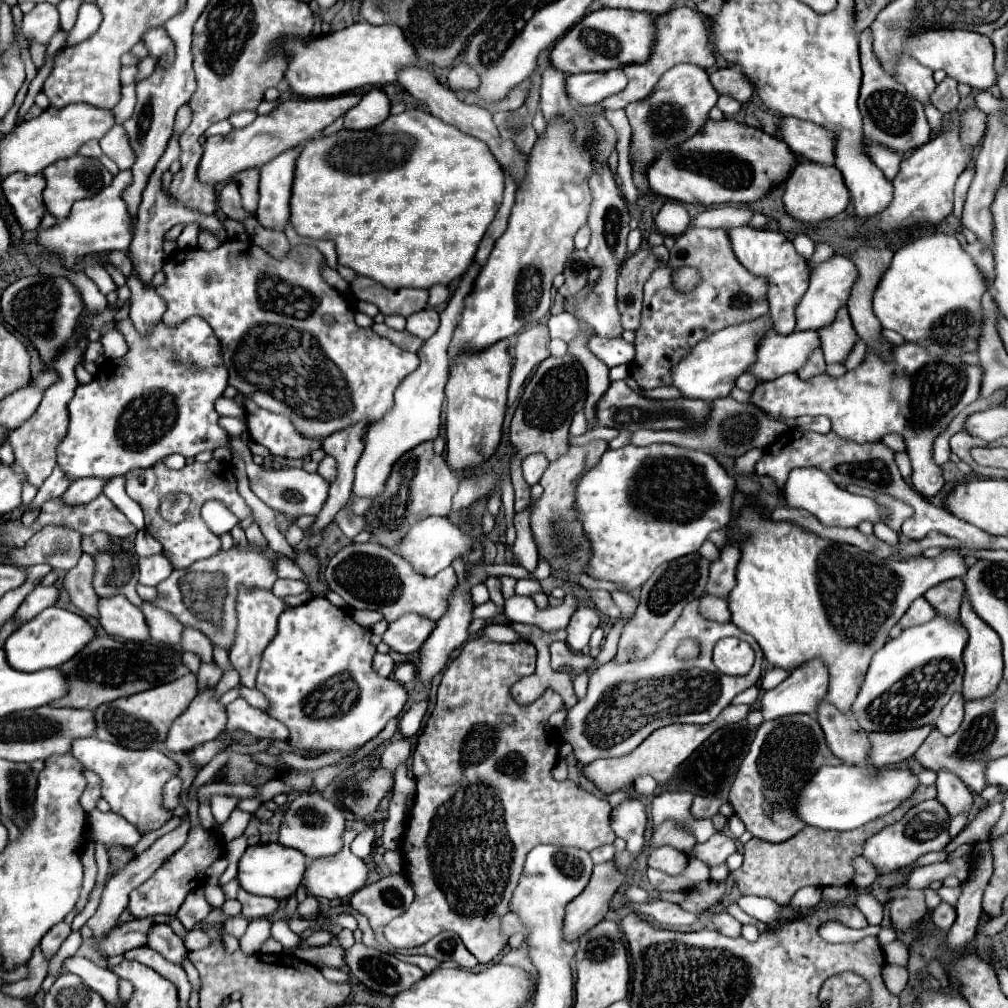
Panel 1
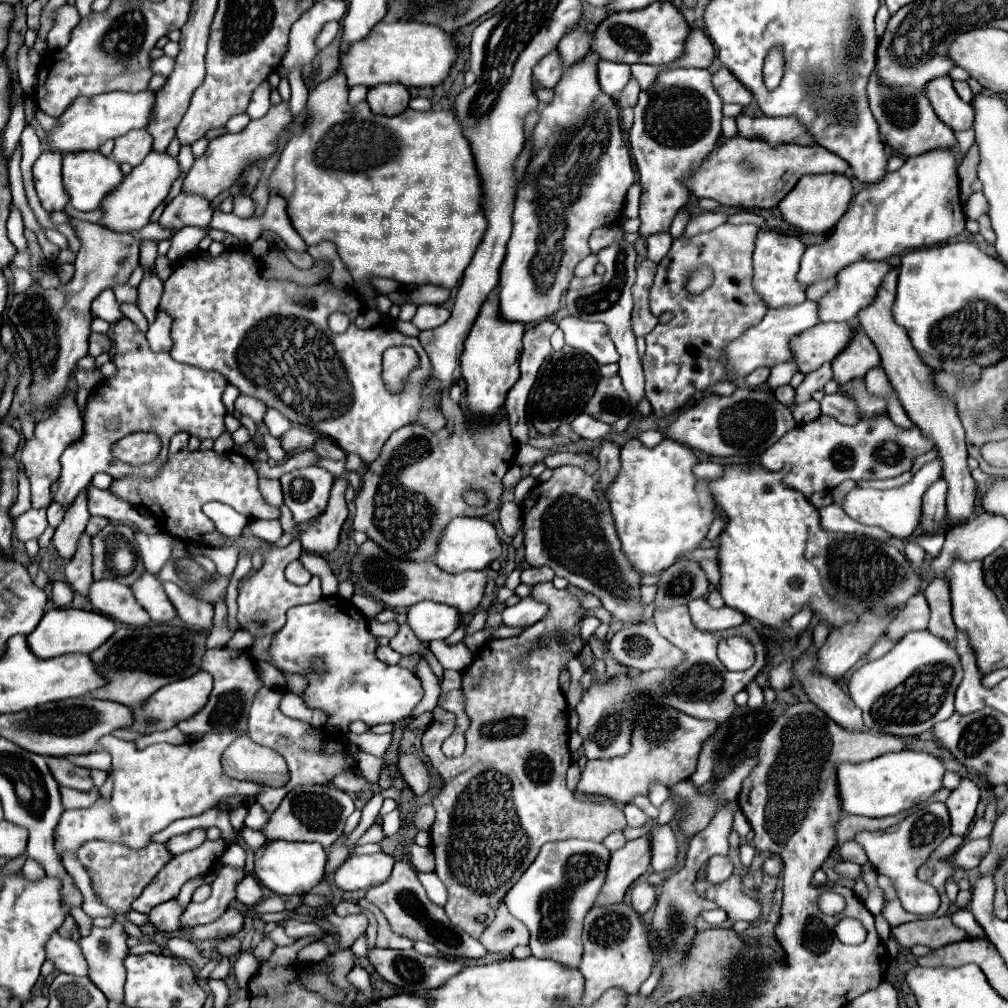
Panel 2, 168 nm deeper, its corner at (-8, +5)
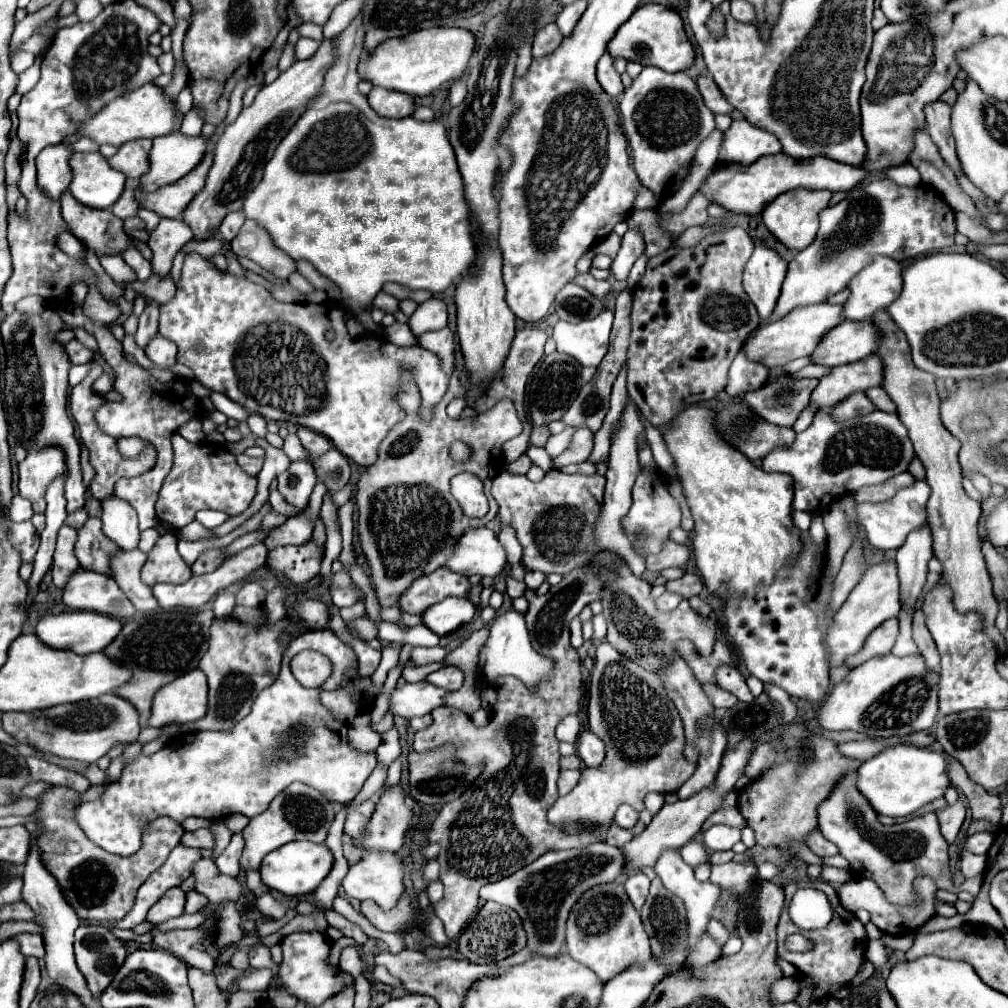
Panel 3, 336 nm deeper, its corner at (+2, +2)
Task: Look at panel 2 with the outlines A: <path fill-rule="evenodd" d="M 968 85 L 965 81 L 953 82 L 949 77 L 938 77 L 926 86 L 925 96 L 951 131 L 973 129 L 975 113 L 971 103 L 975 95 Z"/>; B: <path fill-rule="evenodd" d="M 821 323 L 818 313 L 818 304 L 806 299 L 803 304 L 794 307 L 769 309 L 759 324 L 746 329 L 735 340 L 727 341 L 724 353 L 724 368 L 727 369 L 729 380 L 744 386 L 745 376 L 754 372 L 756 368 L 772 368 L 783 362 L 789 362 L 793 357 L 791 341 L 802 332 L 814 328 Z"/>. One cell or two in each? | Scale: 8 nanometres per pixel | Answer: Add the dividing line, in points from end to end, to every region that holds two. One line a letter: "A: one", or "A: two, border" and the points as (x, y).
A: two, border (953, 82), (952, 87), (955, 93), (963, 101), (970, 103)
B: one

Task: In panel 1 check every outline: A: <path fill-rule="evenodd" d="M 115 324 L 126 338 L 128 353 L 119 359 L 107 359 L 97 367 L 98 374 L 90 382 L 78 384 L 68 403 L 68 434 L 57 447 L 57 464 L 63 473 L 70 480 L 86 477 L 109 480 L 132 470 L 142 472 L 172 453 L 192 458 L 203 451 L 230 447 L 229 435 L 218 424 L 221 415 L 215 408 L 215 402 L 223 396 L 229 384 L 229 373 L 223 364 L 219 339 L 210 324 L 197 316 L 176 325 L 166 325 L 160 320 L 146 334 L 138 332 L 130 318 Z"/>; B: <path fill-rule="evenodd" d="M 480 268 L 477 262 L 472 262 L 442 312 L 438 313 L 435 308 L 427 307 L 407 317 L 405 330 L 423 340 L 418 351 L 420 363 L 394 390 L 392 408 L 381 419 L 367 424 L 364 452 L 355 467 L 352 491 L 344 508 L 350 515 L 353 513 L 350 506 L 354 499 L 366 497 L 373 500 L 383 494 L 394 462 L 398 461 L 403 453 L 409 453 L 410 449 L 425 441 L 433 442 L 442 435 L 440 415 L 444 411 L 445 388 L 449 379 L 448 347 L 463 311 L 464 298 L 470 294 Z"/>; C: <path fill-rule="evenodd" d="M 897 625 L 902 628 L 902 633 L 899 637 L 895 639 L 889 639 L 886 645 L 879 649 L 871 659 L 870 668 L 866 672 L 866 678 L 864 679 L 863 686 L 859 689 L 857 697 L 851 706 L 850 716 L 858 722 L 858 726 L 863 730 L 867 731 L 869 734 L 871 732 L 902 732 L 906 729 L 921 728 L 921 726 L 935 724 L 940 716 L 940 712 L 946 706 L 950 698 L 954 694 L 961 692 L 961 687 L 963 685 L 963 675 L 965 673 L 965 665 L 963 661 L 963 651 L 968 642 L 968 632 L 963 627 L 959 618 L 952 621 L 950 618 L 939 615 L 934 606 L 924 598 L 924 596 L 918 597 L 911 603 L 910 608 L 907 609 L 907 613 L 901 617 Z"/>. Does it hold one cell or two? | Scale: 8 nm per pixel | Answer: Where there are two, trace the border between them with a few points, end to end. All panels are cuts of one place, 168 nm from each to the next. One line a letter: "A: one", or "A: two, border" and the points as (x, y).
A: one
B: two, border (439, 313), (439, 323), (436, 330), (423, 341)
C: two, border (938, 614), (925, 622), (908, 626), (902, 630)

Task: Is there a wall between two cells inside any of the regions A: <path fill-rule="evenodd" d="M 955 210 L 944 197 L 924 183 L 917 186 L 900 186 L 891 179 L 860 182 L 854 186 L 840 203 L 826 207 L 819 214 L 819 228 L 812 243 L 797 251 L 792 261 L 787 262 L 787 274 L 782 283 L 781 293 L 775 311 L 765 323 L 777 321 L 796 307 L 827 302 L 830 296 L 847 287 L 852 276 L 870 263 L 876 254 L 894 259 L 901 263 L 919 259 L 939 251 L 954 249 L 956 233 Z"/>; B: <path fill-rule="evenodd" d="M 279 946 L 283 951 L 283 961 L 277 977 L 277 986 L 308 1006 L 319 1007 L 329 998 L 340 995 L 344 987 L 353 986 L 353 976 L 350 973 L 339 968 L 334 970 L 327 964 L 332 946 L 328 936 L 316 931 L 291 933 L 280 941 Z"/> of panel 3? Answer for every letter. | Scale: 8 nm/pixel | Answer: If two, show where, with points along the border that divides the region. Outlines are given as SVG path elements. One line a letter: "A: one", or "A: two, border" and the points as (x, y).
A: one
B: one

